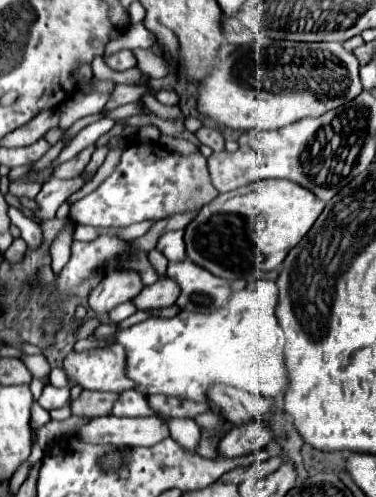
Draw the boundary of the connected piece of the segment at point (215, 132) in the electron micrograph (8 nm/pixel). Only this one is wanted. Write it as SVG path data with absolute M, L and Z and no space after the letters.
M204 126L195 135L202 144L210 146L214 152L222 152L224 150L224 134L222 134L220 128L208 128L208 126Z

